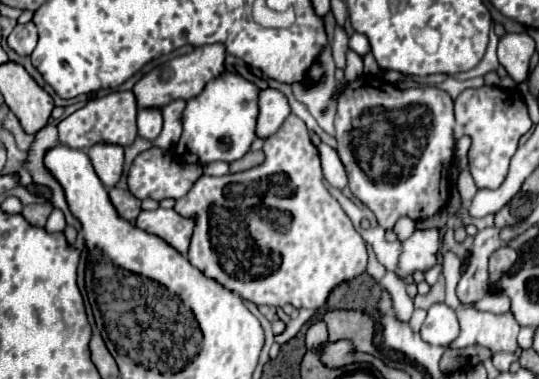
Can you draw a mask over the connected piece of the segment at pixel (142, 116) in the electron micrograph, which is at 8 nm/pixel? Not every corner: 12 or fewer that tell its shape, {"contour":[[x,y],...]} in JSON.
{"contour":[[139,110],[137,130],[145,140],[161,132],[161,110]]}

